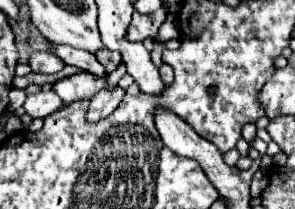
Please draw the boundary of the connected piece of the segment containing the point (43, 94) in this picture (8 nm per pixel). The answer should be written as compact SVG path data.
M40 91L36 95L28 95L24 101L24 109L30 117L48 117L54 109L62 109L62 101L54 91Z

